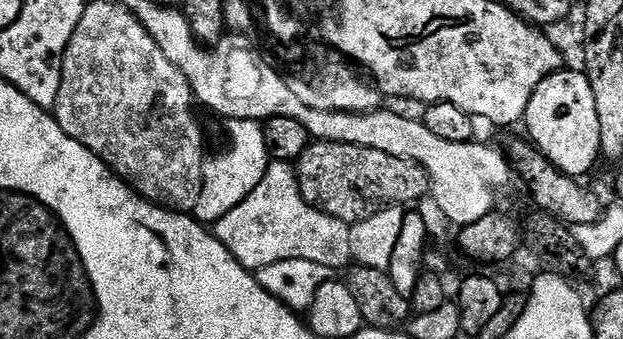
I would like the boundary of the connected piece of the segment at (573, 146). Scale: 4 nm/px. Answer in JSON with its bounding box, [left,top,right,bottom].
[524,70,601,177]

